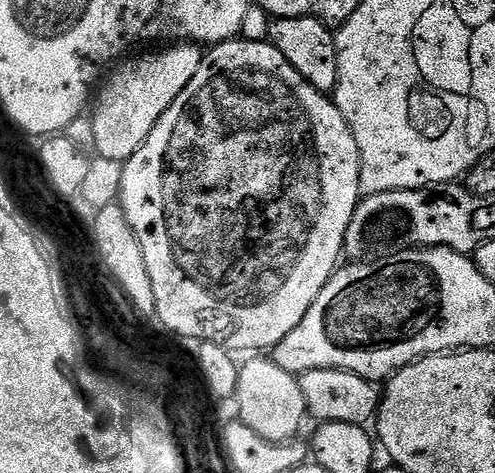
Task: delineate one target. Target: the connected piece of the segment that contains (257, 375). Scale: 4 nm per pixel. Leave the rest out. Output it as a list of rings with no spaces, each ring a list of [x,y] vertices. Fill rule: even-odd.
[[[251,357],[239,368],[239,380],[235,386],[233,402],[239,406],[238,422],[249,425],[253,433],[270,443],[285,443],[296,438],[299,426],[305,420],[306,407],[303,390],[296,376],[290,375],[271,357]]]

